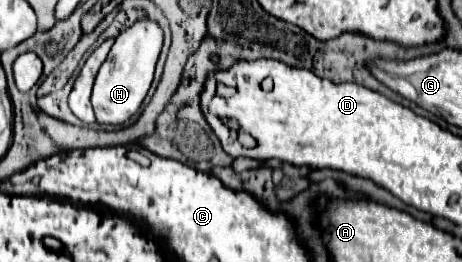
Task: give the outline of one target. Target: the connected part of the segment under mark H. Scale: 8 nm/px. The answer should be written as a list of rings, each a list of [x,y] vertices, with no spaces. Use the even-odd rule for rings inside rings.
[[[138,19],[134,25],[124,29],[116,43],[112,45],[106,61],[102,63],[94,91],[92,91],[92,107],[96,113],[96,121],[104,125],[120,125],[126,123],[142,105],[154,77],[154,65],[158,61],[162,49],[164,33],[154,19]]]

